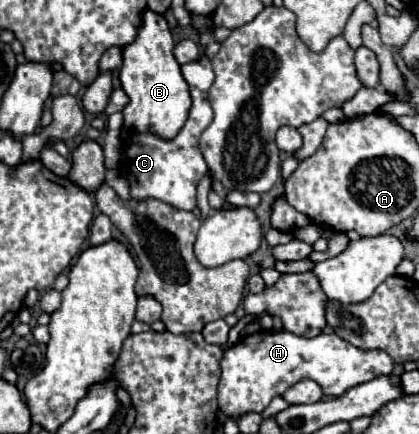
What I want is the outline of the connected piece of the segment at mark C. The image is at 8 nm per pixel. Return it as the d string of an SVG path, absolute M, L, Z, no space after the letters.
M200 57L194 63L186 63L180 69L190 87L190 95L192 95L192 107L190 107L190 115L188 115L184 127L180 129L180 133L174 139L162 139L154 133L134 131L124 149L124 159L120 163L120 171L124 173L128 185L130 185L132 199L136 199L136 201L158 199L158 201L164 201L182 211L194 211L198 181L206 175L210 175L214 181L214 173L206 165L202 151L200 151L200 135L212 123L212 117L214 117L210 101L208 101L208 89L214 83L214 71L212 71L210 59L206 59L206 57Z

